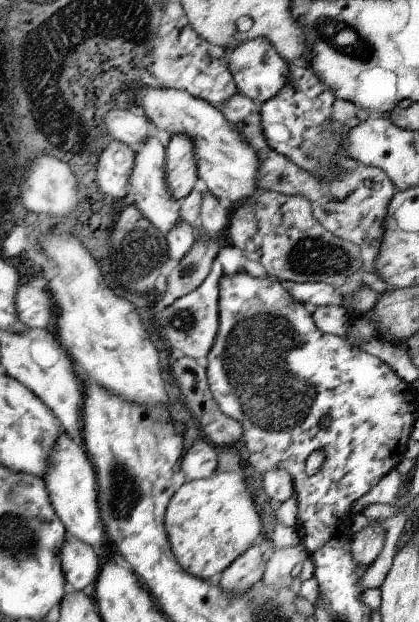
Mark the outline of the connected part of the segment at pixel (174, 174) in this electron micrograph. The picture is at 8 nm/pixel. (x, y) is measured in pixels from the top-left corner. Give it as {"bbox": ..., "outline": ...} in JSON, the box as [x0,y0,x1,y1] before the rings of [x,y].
{"bbox":[164,135,198,201],"outline":[[[186,135],[170,137],[166,145],[166,165],[164,179],[168,193],[174,201],[182,201],[192,193],[192,185],[198,179],[198,165],[194,143]]]}

